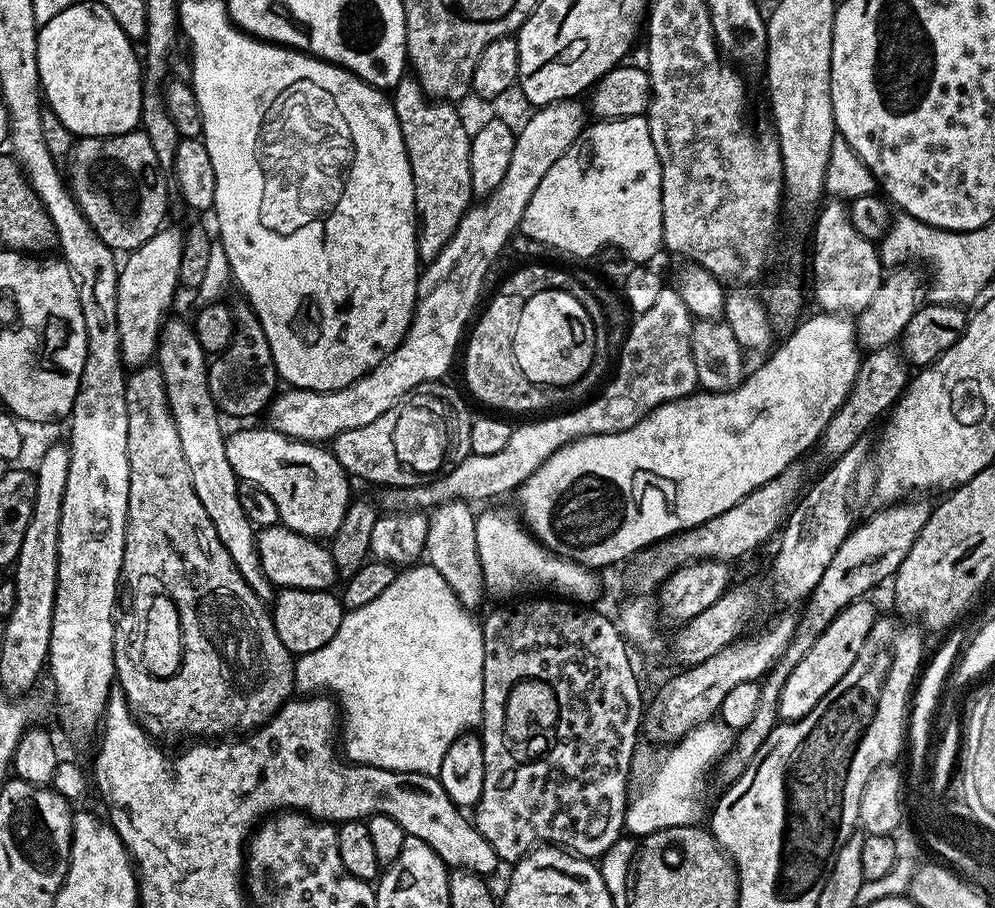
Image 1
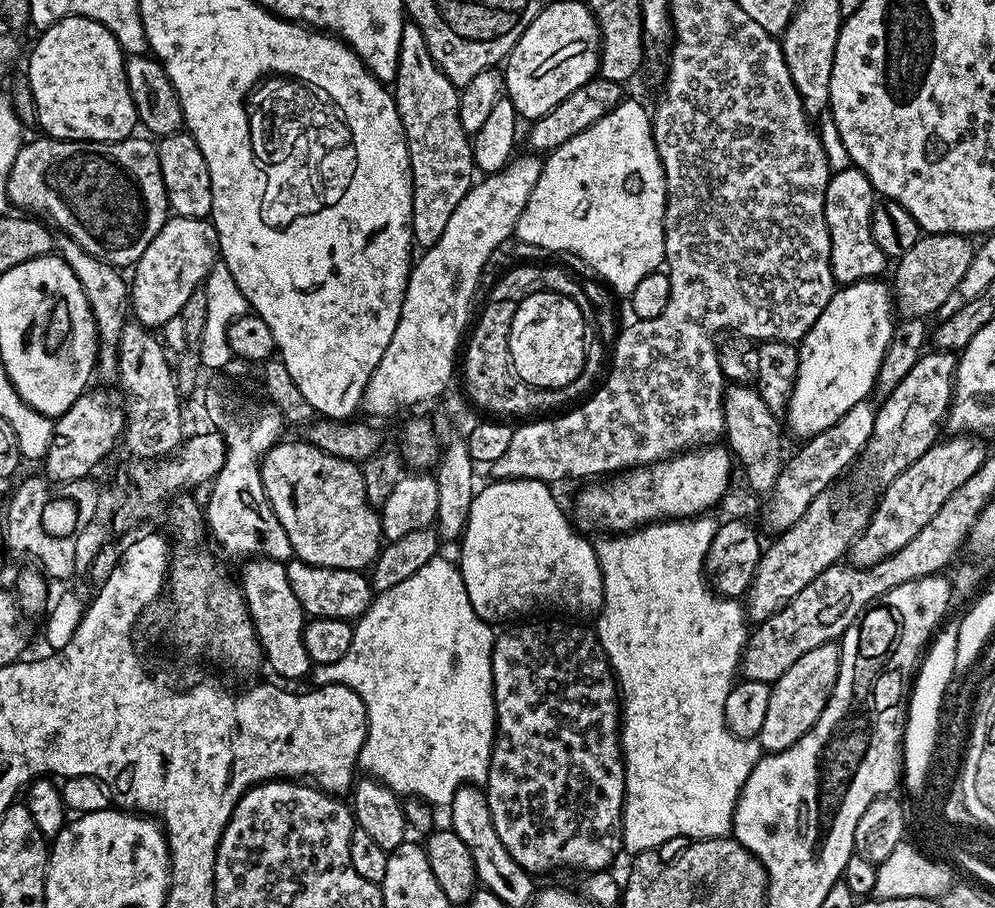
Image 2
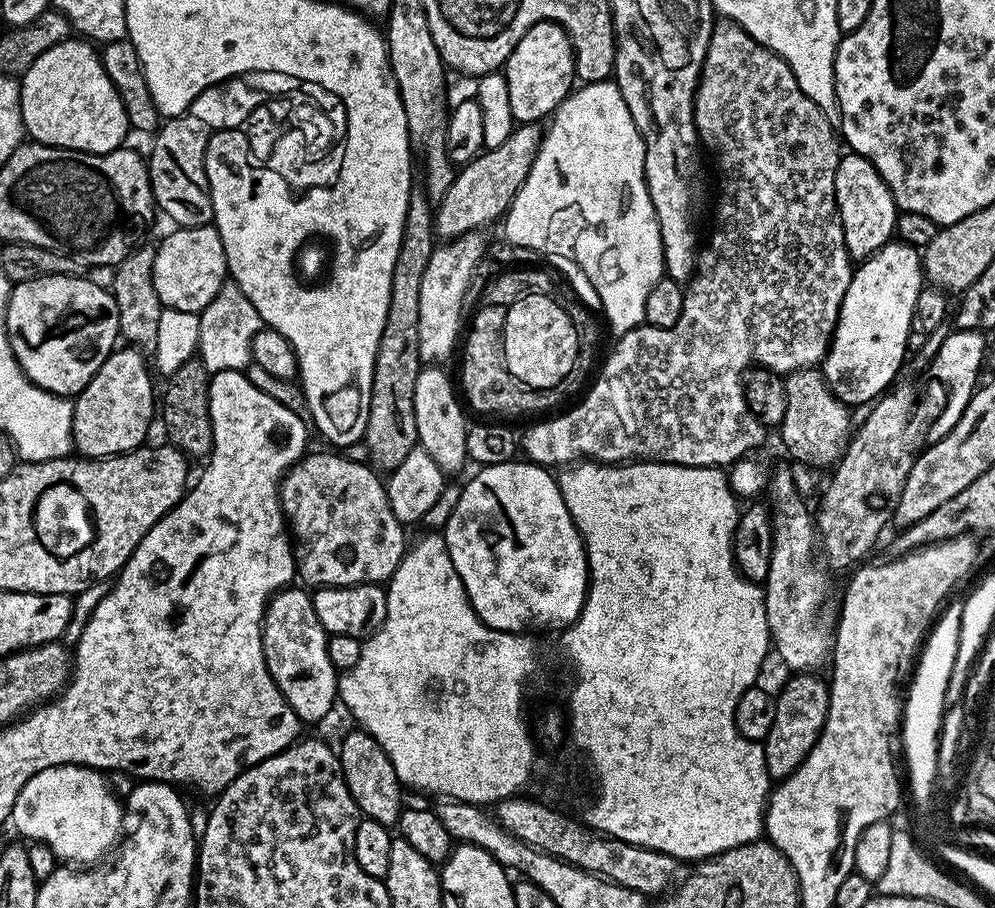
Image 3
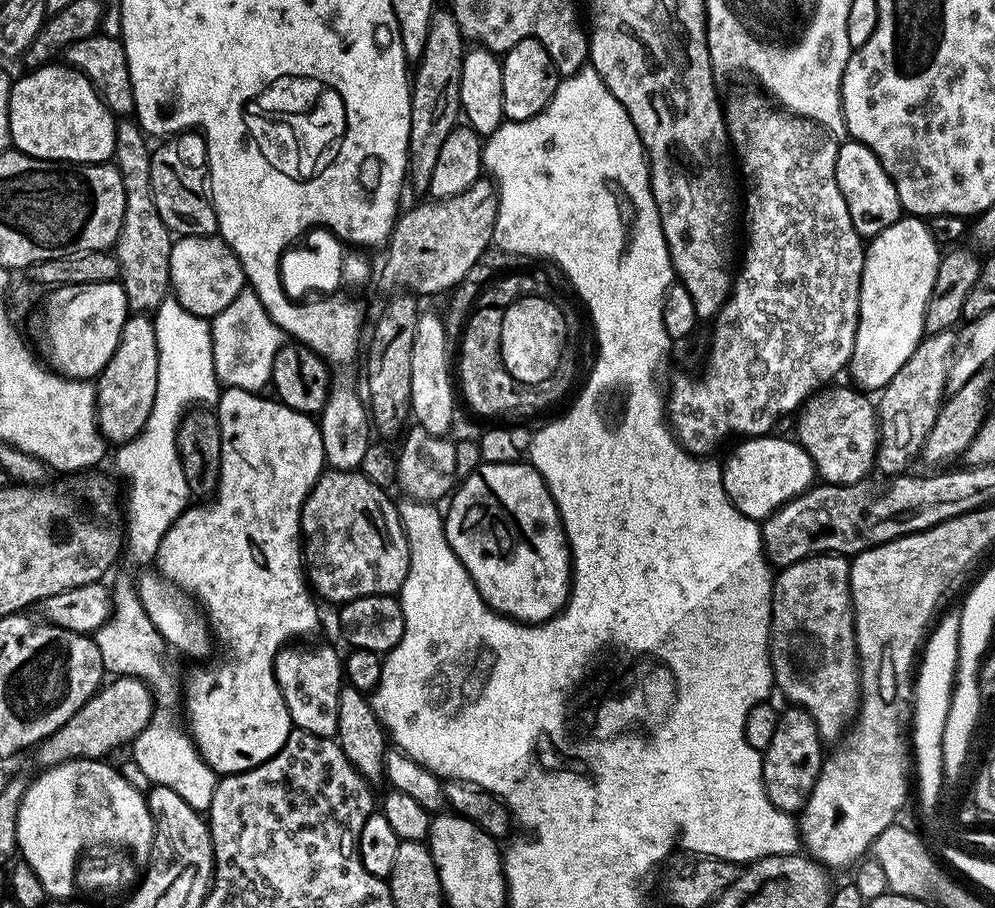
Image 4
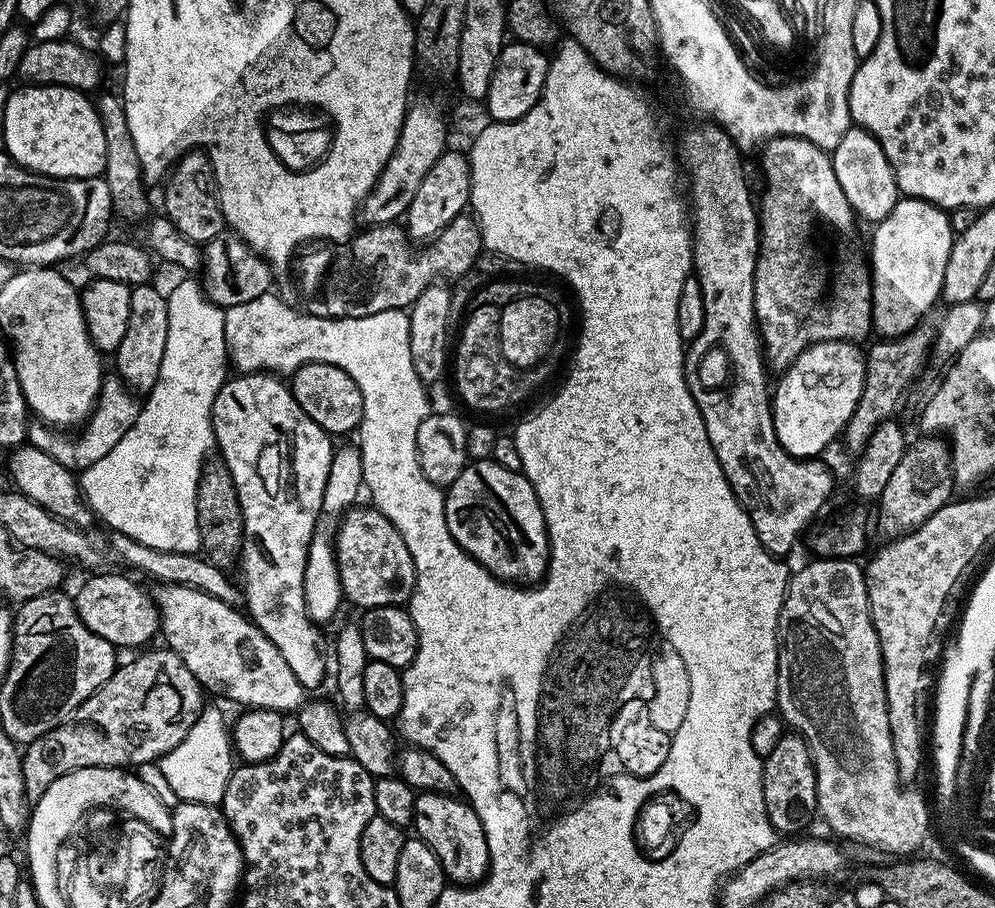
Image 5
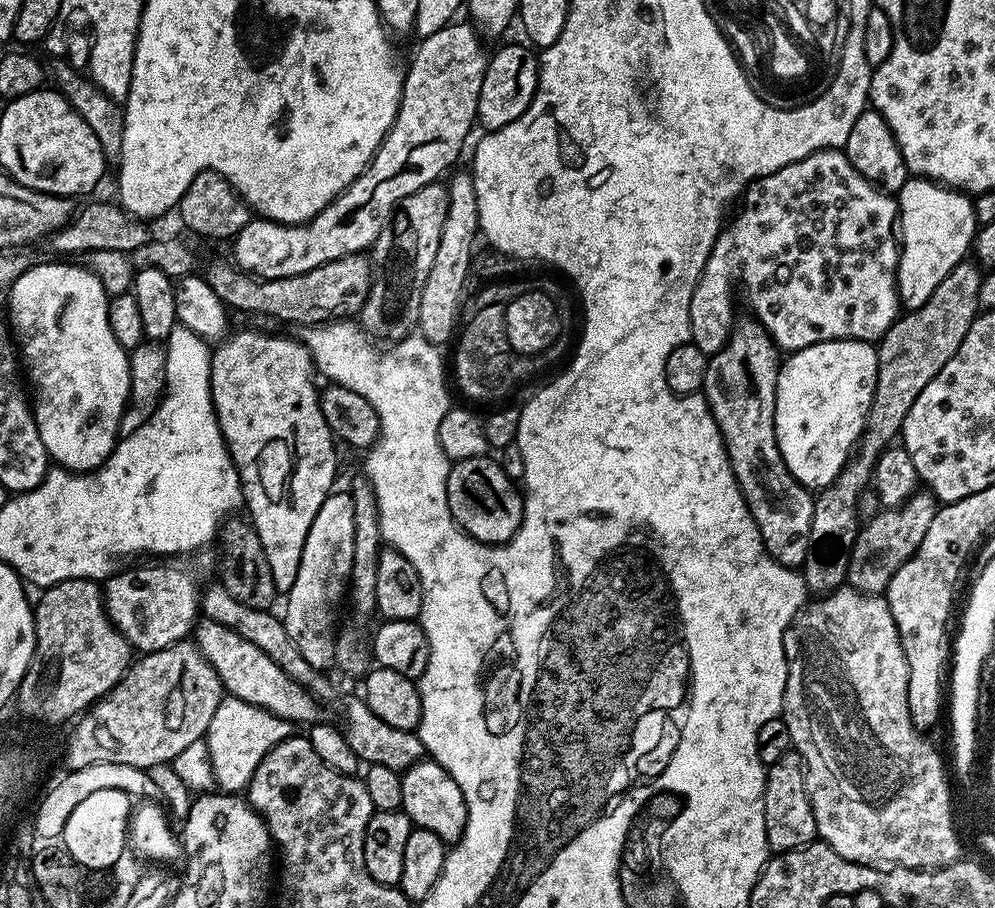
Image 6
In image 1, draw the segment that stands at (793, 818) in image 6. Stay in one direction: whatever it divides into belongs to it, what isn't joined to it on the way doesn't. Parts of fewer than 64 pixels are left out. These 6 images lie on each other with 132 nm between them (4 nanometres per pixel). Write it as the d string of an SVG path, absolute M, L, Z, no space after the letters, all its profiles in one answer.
M861 598L843 608L830 622L830 626L822 630L814 646L806 650L802 662L798 662L794 670L790 670L786 686L782 688L782 694L778 698L781 721L791 722L806 718L806 714L810 714L810 710L814 710L814 706L818 706L818 702L822 702L822 698L826 698L826 694L830 694L830 690L834 690L834 686L842 682L850 666L854 666L870 630L878 619L878 611L876 612L875 606L870 601L871 599Z

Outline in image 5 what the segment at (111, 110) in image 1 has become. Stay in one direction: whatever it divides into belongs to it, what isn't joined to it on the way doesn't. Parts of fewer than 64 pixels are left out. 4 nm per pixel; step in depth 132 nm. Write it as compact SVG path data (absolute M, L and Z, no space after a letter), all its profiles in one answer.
M33 84L31 86L20 86L17 92L13 91L6 102L6 122L2 125L4 132L3 151L11 156L17 164L23 168L30 169L31 172L37 172L43 176L53 176L56 180L90 180L99 177L104 170L104 159L106 158L106 138L102 134L102 122L96 113L95 103L85 93L76 88L67 88L57 84Z

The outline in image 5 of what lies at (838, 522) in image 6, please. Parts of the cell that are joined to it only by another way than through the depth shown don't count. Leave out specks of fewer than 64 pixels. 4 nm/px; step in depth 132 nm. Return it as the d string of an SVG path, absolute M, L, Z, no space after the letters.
M925 318L901 336L877 339L877 344L866 352L866 378L862 386L862 398L858 398L858 406L844 428L842 441L844 448L853 454L863 452L868 439L878 430L880 424L893 419L896 411L904 404L912 383L920 376L924 363L929 363L932 355L932 343L936 337L937 321Z

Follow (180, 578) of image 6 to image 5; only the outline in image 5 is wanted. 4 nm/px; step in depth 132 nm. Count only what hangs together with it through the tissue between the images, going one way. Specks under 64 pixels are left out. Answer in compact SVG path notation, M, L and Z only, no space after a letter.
M104 570L99 574L92 574L88 581L81 586L77 592L74 592L76 601L76 609L82 618L82 622L90 630L94 630L94 634L98 634L98 638L106 638L106 642L115 644L117 649L136 648L132 650L140 650L145 647L144 644L152 635L160 632L160 612L156 609L155 599L140 584L135 584L131 580L133 577L119 576L119 571Z

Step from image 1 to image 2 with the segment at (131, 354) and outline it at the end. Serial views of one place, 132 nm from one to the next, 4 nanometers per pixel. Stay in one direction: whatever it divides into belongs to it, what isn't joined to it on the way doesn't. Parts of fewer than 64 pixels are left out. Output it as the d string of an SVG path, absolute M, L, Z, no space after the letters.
M169 215L157 227L156 237L145 244L142 258L134 265L136 273L130 276L130 312L136 315L133 316L135 323L153 330L160 330L171 320L173 323L190 294L203 285L217 260L218 241L211 219Z

